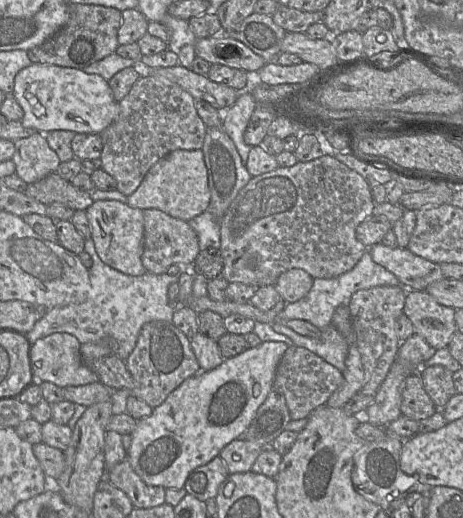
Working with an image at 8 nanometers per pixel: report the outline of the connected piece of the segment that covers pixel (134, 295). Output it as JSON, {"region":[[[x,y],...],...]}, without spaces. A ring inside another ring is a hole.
{"region":[[[92,238],[86,239],[84,251],[91,256],[93,261],[89,269],[91,287],[86,301],[49,309],[26,334],[26,338],[30,345],[54,333],[69,333],[75,336],[81,344],[111,340],[114,355],[126,361],[145,323],[150,321],[172,323],[175,308],[169,302],[168,288],[171,284],[179,282],[181,273],[168,275],[146,272],[140,276],[124,274],[100,259]]]}

